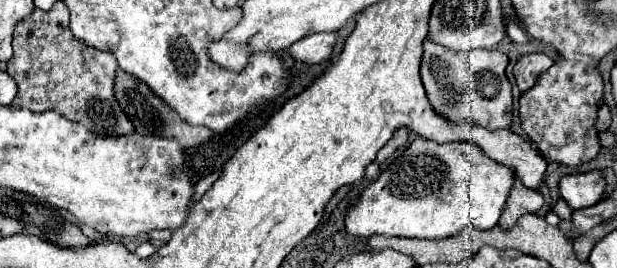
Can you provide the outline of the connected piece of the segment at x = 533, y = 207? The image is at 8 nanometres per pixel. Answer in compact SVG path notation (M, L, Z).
M517 177L507 199L507 207L503 207L503 215L499 217L499 225L503 225L505 229L511 229L511 225L515 225L521 215L529 211L539 211L543 205L545 205L543 195L535 189L525 187Z

